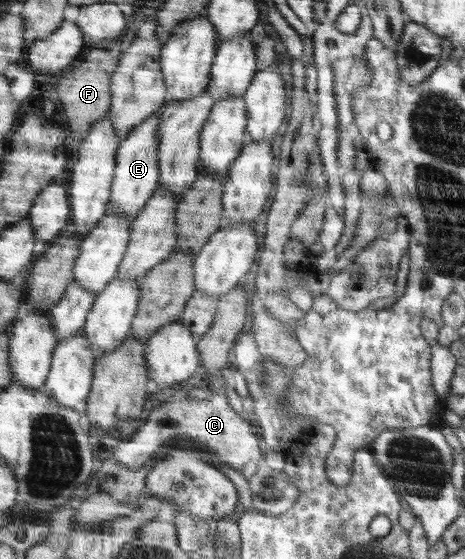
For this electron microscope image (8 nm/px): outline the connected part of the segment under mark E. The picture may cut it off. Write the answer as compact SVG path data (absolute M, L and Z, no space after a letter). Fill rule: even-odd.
M166 99L166 103L158 109L156 115L152 115L144 123L138 125L127 137L127 140L122 142L118 151L116 180L113 182L112 199L108 210L110 215L118 213L118 215L134 221L159 186L159 147L161 138L159 138L157 130L160 127L160 111L167 103L171 102L171 99Z

